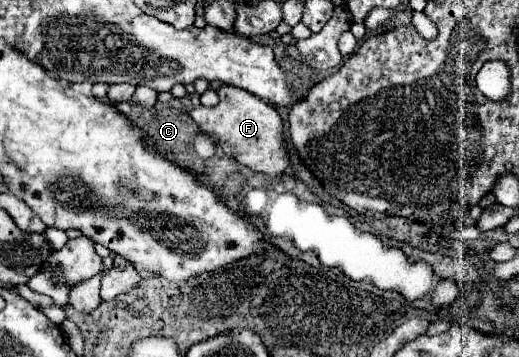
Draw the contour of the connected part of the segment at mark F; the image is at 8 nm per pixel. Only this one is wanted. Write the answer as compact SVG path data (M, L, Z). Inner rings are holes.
M221 86L217 106L193 108L189 110L189 116L197 122L203 134L215 138L223 152L243 166L249 166L255 172L265 172L269 176L281 176L289 166L287 150L283 146L283 120L279 112L247 90Z

